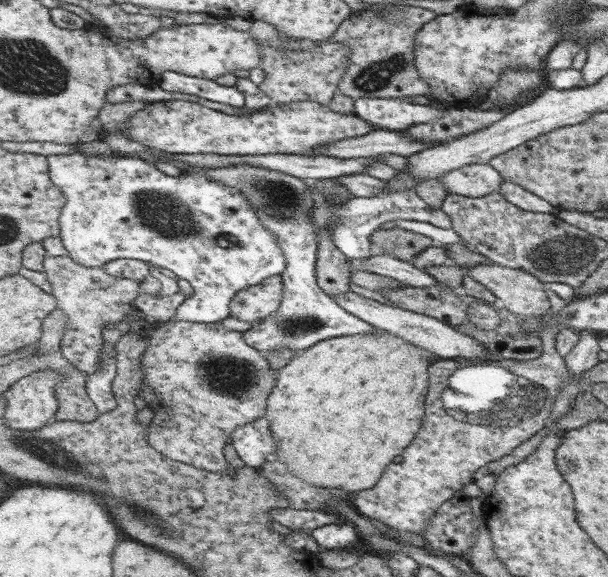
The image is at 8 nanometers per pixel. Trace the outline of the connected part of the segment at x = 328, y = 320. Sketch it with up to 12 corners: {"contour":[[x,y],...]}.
{"contour":[[232,165],[189,171],[236,187],[280,241],[280,309],[244,332],[261,352],[379,335],[317,285],[311,182]]}

